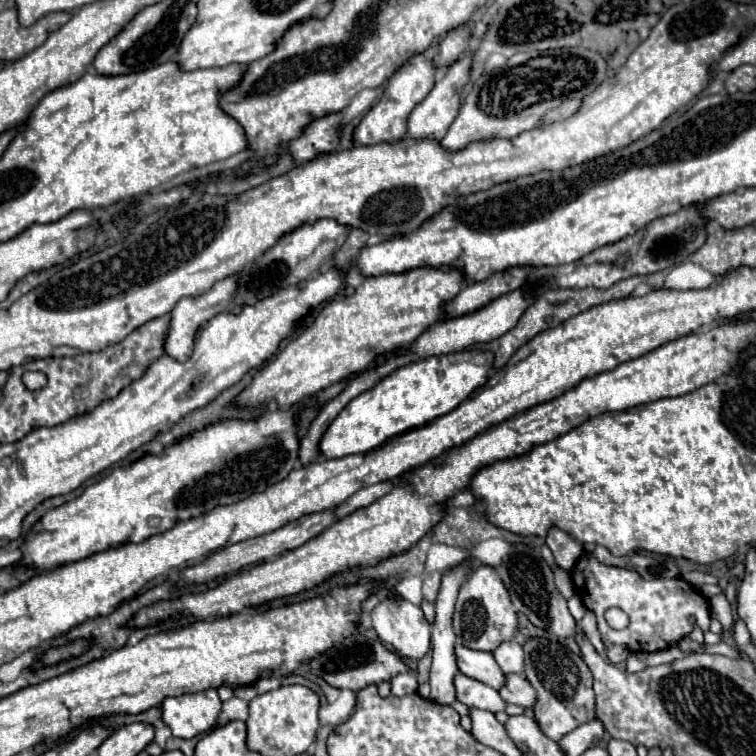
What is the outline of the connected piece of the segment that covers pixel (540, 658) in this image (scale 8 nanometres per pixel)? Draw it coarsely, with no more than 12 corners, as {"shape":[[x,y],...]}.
{"shape":[[528,638],[534,718],[560,740],[596,718],[592,674],[560,640]]}

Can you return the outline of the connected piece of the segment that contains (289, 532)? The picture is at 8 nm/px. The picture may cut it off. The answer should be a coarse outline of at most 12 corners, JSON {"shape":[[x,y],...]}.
{"shape":[[306,514],[186,568],[180,584],[204,584],[294,550],[336,522]]}

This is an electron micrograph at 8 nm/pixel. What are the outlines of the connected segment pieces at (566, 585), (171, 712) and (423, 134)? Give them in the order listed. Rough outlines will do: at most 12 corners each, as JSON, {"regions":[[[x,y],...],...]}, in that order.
{"regions":[[[554,568],[556,588],[568,600],[574,594],[570,572]],[[218,692],[182,694],[160,704],[178,738],[208,732],[222,710]],[[472,54],[458,58],[412,110],[414,140],[442,140],[458,116]]]}

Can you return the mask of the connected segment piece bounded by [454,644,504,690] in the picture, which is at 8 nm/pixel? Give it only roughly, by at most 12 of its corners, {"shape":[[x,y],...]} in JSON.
{"shape":[[456,644],[458,670],[500,690],[504,674],[490,652]]}

